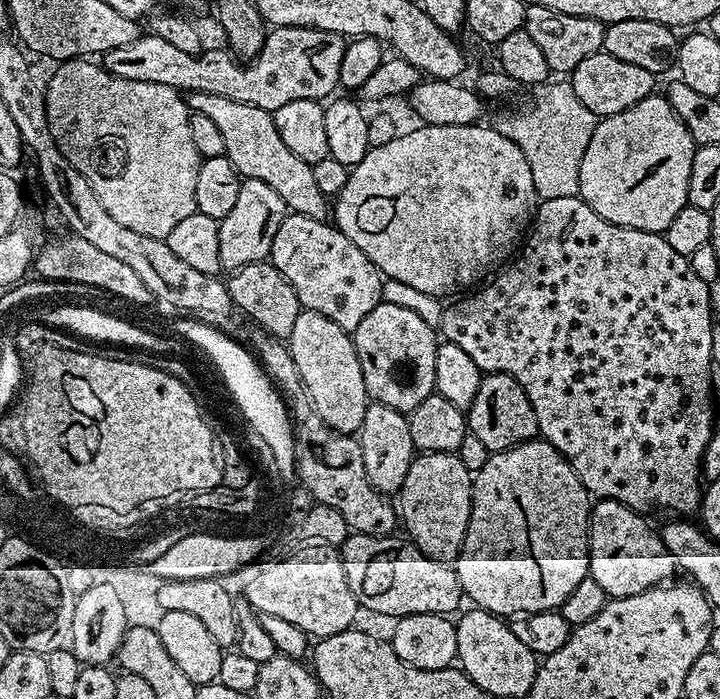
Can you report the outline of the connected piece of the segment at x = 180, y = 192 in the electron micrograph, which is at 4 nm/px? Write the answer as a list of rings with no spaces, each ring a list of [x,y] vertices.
[[[88,58],[65,60],[59,65],[60,68],[46,82],[46,95],[48,106],[49,126],[52,127],[53,136],[62,154],[85,176],[90,182],[94,193],[105,206],[107,213],[128,226],[130,230],[136,230],[139,234],[146,234],[166,238],[182,218],[190,218],[190,214],[196,211],[196,199],[194,198],[194,182],[198,182],[198,170],[202,157],[198,150],[194,150],[194,142],[190,139],[190,122],[188,121],[190,109],[185,97],[179,91],[166,85],[155,85],[154,82],[128,81],[126,78],[116,77],[107,68]]]

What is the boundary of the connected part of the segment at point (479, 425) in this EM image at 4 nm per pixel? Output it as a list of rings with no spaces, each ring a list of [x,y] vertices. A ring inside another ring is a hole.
[[[501,372],[485,375],[478,386],[478,394],[474,402],[466,410],[470,435],[478,438],[487,446],[489,453],[504,452],[527,440],[537,439],[536,415],[534,406],[530,406],[530,398],[526,398],[526,390]]]

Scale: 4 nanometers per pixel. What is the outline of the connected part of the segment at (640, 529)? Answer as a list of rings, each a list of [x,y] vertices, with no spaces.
[[[597,499],[590,508],[590,527],[588,529],[588,575],[610,598],[626,598],[642,594],[657,587],[658,582],[668,582],[677,575],[678,565],[674,554],[666,550],[659,531],[647,524],[641,513],[635,512],[617,500]]]

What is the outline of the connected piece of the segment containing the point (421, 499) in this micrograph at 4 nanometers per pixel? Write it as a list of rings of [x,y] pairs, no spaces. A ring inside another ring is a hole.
[[[422,452],[413,455],[406,482],[398,493],[398,516],[407,539],[435,560],[455,561],[466,538],[472,513],[473,473],[462,466],[459,455],[450,452]]]

